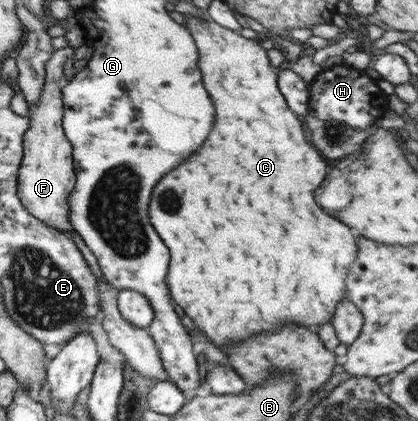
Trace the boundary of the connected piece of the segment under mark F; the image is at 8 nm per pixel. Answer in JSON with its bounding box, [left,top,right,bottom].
[18,47,76,238]

